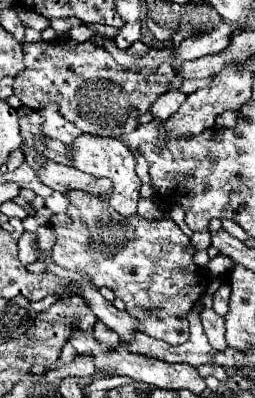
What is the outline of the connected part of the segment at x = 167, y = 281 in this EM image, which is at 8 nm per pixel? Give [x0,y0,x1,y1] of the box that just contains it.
[50,191,210,345]

